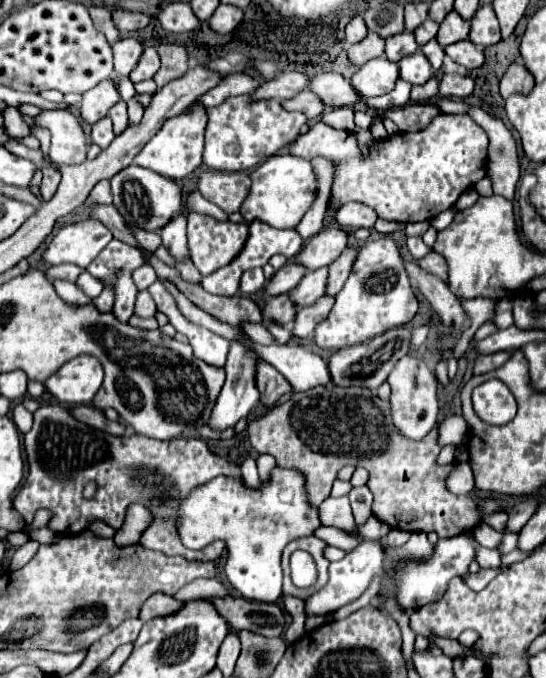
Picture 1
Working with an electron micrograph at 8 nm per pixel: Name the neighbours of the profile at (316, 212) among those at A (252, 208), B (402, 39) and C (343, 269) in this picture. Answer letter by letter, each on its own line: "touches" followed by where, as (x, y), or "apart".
A: touches (304, 215)
B: apart
C: apart

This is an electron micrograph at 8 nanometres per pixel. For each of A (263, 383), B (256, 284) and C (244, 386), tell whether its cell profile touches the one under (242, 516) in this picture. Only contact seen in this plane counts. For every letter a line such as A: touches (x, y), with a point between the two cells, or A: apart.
A: apart
B: apart
C: apart

